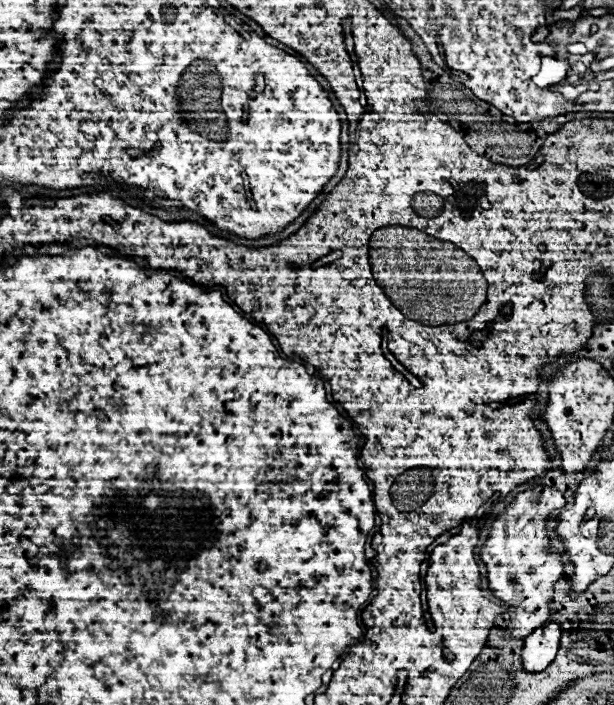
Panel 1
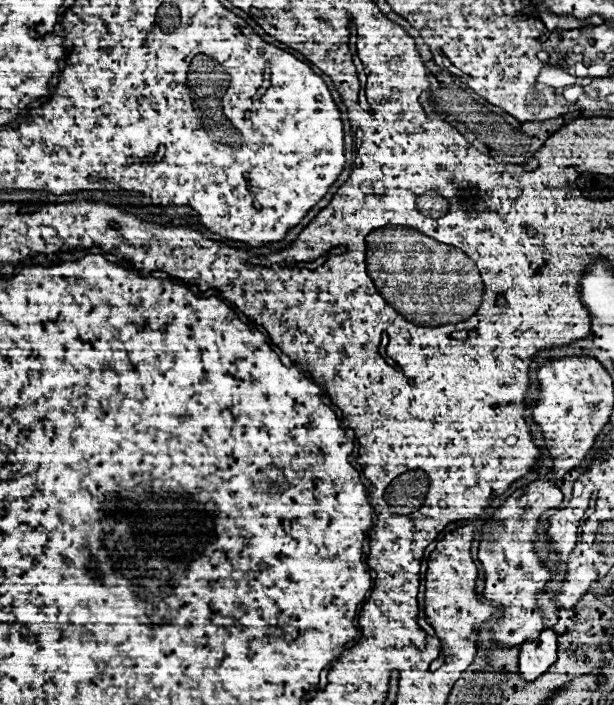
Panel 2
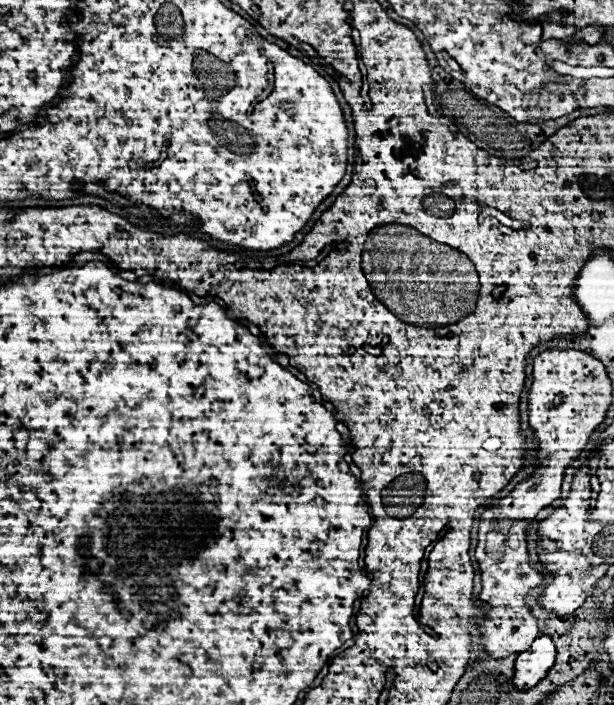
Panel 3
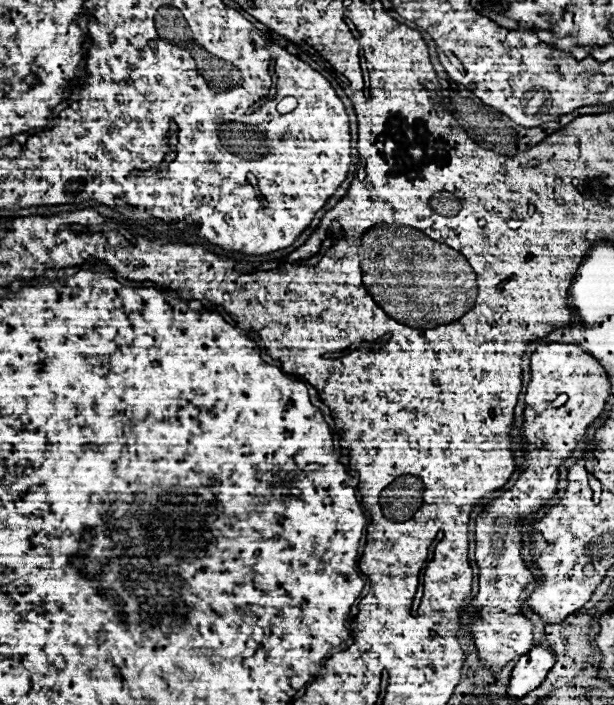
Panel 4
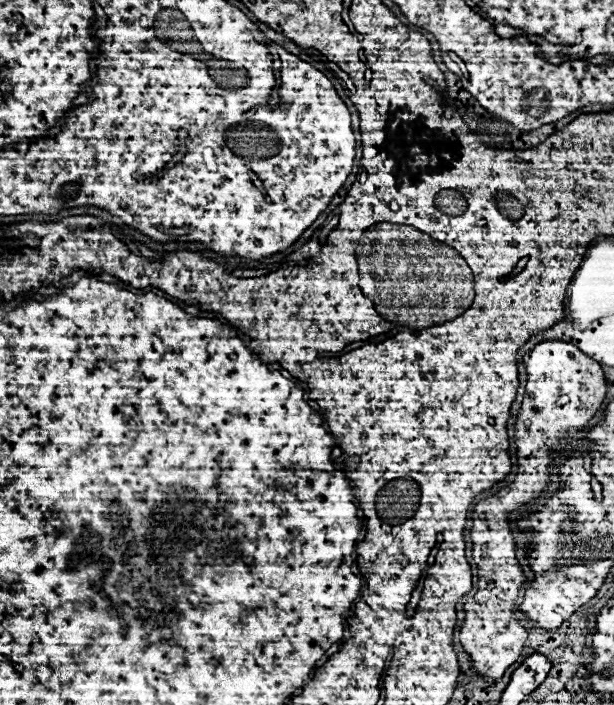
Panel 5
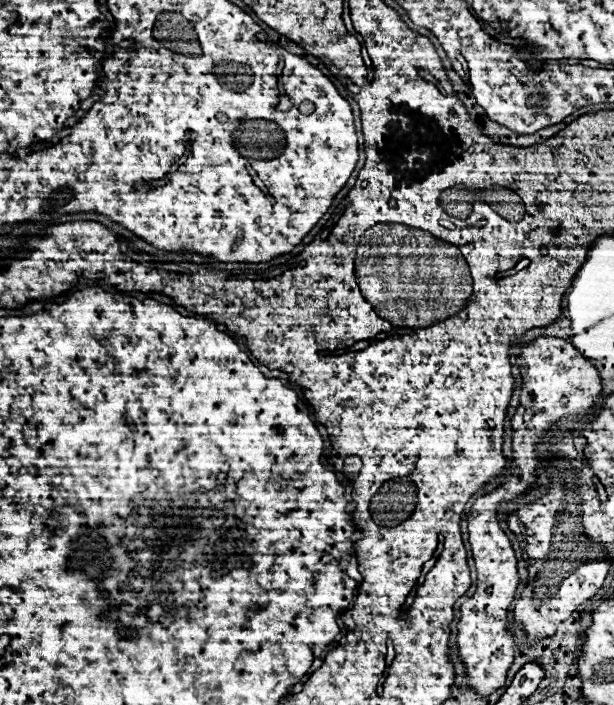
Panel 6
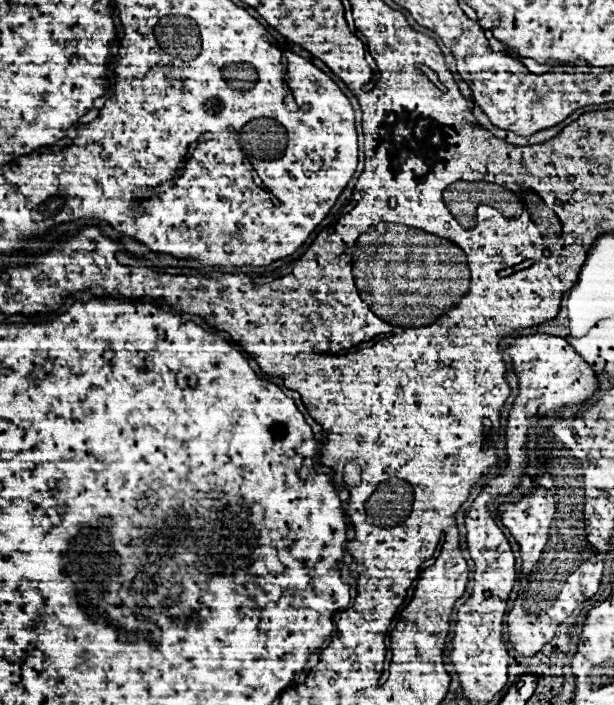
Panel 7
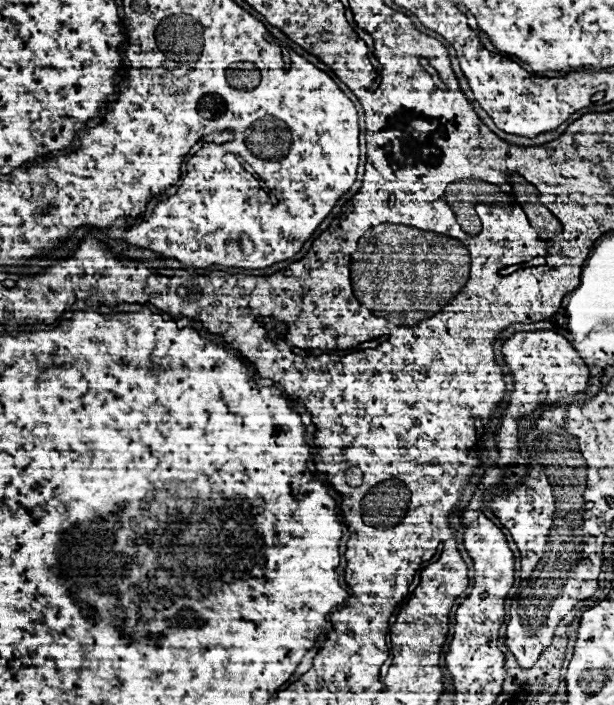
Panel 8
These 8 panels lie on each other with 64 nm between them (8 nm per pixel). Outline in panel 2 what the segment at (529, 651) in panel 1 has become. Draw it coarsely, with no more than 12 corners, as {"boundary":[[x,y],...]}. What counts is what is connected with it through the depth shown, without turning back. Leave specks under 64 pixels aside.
{"boundary":[[554,630],[520,646],[520,674],[536,680],[556,662]]}

